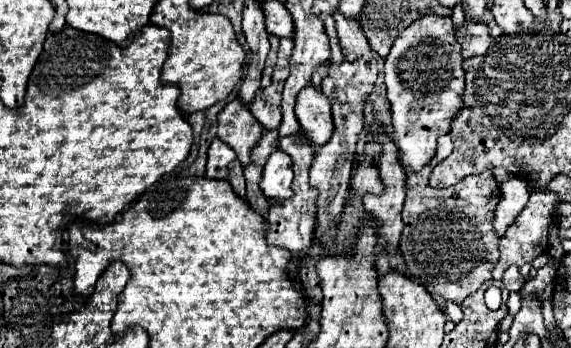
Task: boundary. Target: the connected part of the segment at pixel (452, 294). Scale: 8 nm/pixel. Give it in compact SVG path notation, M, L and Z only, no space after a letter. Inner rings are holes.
M449 135L439 137L433 161L421 173L407 173L401 253L407 273L415 283L423 285L429 293L451 299L459 305L467 295L475 293L483 281L491 279L491 269L499 259L501 237L493 229L493 219L495 207L501 199L501 189L491 171L469 175L461 183L445 189L433 189L429 185L429 173L452 153L450 147ZM439 229L441 235L437 235Z

